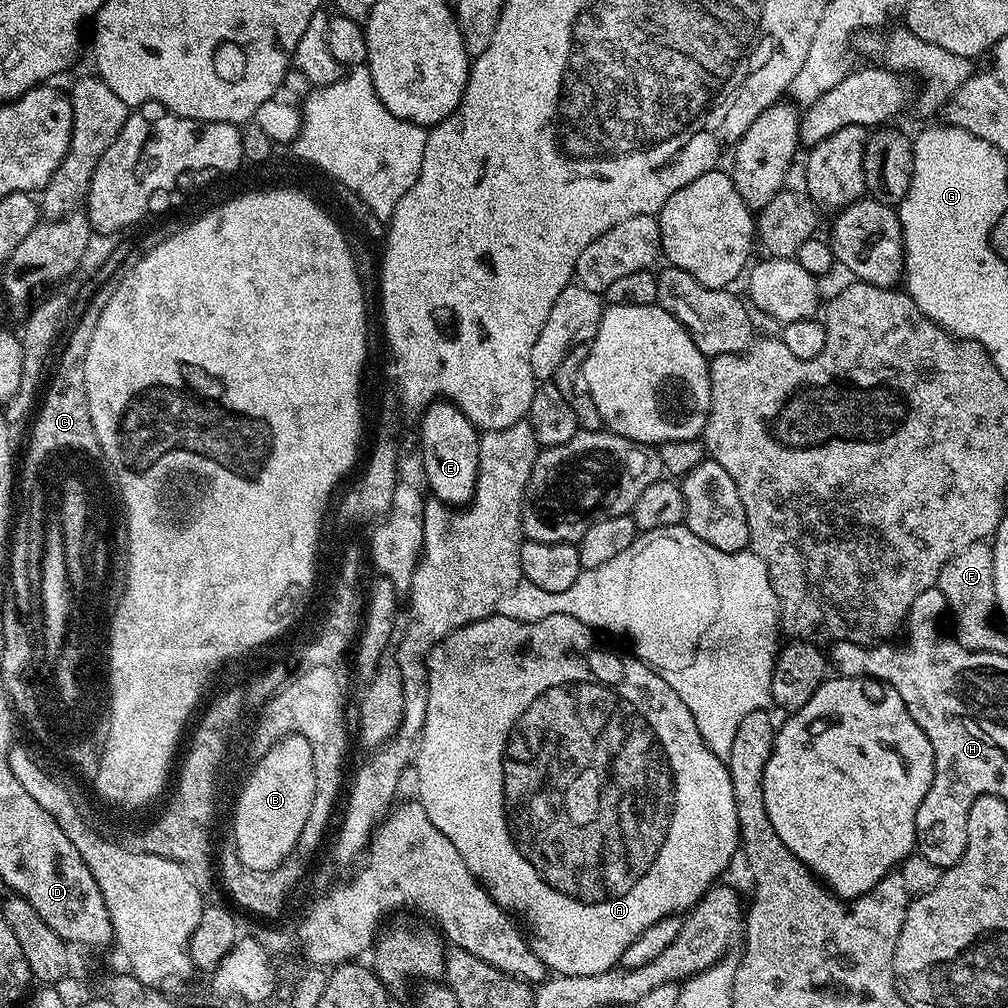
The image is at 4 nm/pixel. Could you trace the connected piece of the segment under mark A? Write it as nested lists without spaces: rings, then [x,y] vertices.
[[[493,614],[454,630],[444,639],[443,644],[436,644],[428,656],[430,703],[426,705],[426,726],[422,730],[420,748],[416,751],[414,761],[416,788],[420,791],[418,799],[420,805],[426,810],[430,822],[434,822],[434,826],[438,826],[438,830],[442,830],[442,834],[446,834],[446,838],[450,838],[450,842],[454,842],[458,854],[462,854],[462,862],[466,862],[468,869],[487,888],[496,903],[505,912],[519,917],[522,924],[522,919],[524,919],[525,925],[523,924],[523,927],[532,939],[531,945],[534,954],[538,954],[538,958],[542,958],[545,969],[561,976],[597,976],[617,967],[626,946],[630,946],[630,942],[634,942],[638,938],[638,934],[642,934],[642,930],[646,930],[646,926],[654,926],[654,922],[658,922],[662,918],[684,914],[695,908],[696,903],[708,893],[709,887],[723,877],[720,875],[727,870],[728,863],[735,856],[738,856],[738,849],[742,844],[740,827],[738,826],[738,806],[734,806],[734,786],[730,782],[727,763],[719,760],[714,754],[714,750],[710,750],[710,746],[706,746],[702,734],[698,734],[698,726],[694,726],[694,714],[690,714],[690,710],[686,710],[682,698],[678,698],[678,694],[674,694],[674,690],[670,690],[666,681],[649,664],[644,664],[631,654],[623,656],[622,653],[615,652],[612,648],[603,648],[596,639],[598,636],[593,629],[578,622],[578,618],[570,618],[570,614],[550,614],[550,618],[542,618],[538,622],[518,622],[514,618]]]

